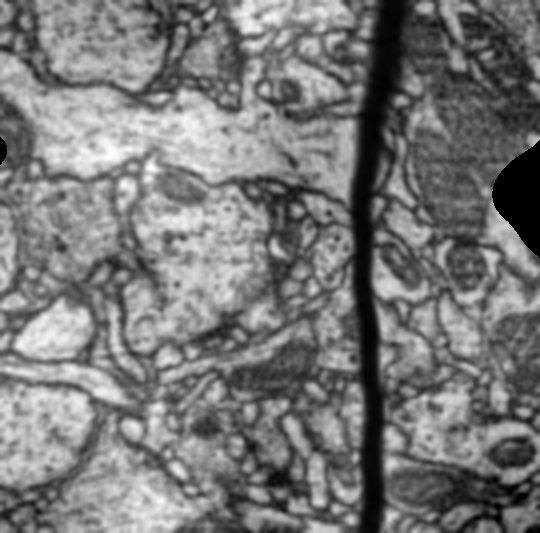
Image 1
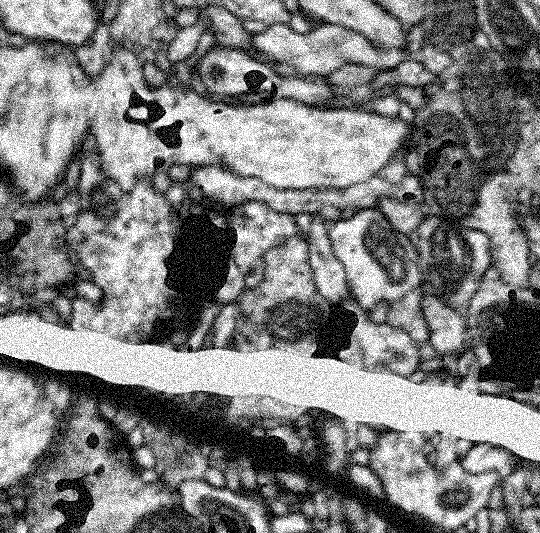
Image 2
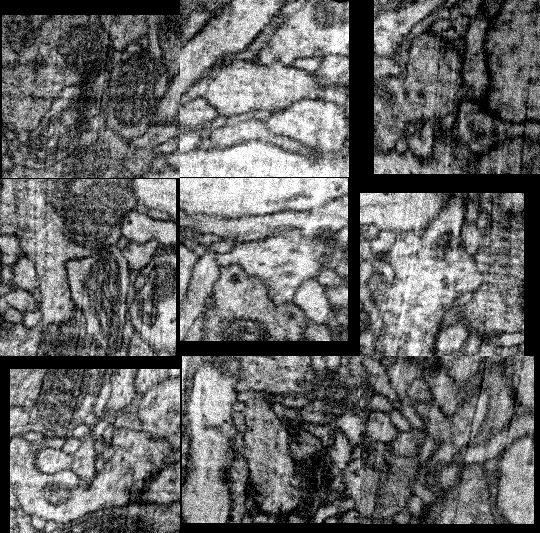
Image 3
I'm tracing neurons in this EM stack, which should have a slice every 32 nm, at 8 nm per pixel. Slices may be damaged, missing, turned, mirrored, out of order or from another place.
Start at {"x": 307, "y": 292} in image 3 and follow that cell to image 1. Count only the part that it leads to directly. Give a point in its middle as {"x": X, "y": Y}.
{"x": 312, "y": 288}

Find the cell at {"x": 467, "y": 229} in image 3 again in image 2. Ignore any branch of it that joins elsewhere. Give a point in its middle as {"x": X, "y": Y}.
{"x": 69, "y": 208}

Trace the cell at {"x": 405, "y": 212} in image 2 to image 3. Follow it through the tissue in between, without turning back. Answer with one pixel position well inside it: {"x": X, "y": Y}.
{"x": 136, "y": 256}

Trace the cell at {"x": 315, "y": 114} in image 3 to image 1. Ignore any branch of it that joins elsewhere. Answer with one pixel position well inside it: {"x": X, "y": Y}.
{"x": 297, "y": 86}

